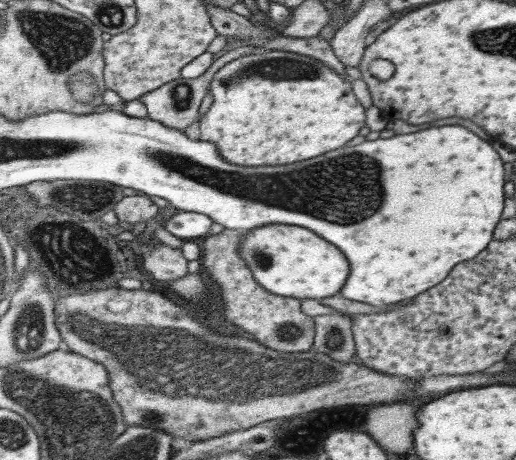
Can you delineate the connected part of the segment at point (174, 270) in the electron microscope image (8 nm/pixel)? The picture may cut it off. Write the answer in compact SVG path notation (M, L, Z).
M159 242L148 258L143 260L144 269L157 281L173 281L188 274L188 261L179 248Z

